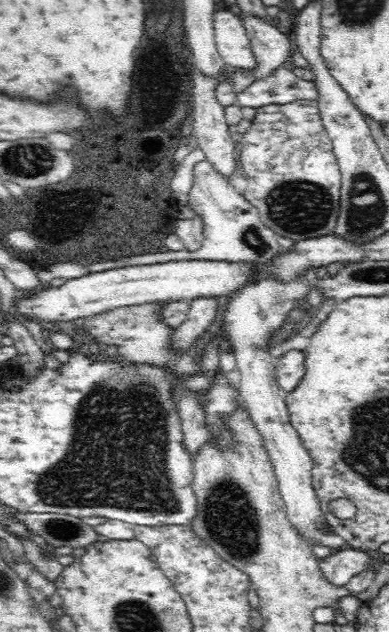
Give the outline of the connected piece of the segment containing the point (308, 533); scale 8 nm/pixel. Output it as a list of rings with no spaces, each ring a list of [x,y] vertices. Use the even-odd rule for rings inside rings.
[[[255,278],[255,282],[237,289],[233,302],[227,304],[229,314],[225,314],[227,336],[233,344],[237,364],[241,370],[241,396],[251,410],[251,417],[257,423],[257,429],[265,437],[265,447],[274,464],[279,478],[281,495],[285,502],[289,523],[295,527],[299,535],[312,546],[339,548],[345,539],[339,537],[326,520],[325,511],[319,504],[316,490],[312,487],[313,463],[308,450],[301,442],[299,433],[291,426],[290,414],[286,398],[279,393],[280,386],[275,376],[275,358],[267,348],[267,340],[271,332],[277,330],[287,316],[287,312],[295,306],[295,298],[305,296],[305,282],[279,282],[273,278]]]

